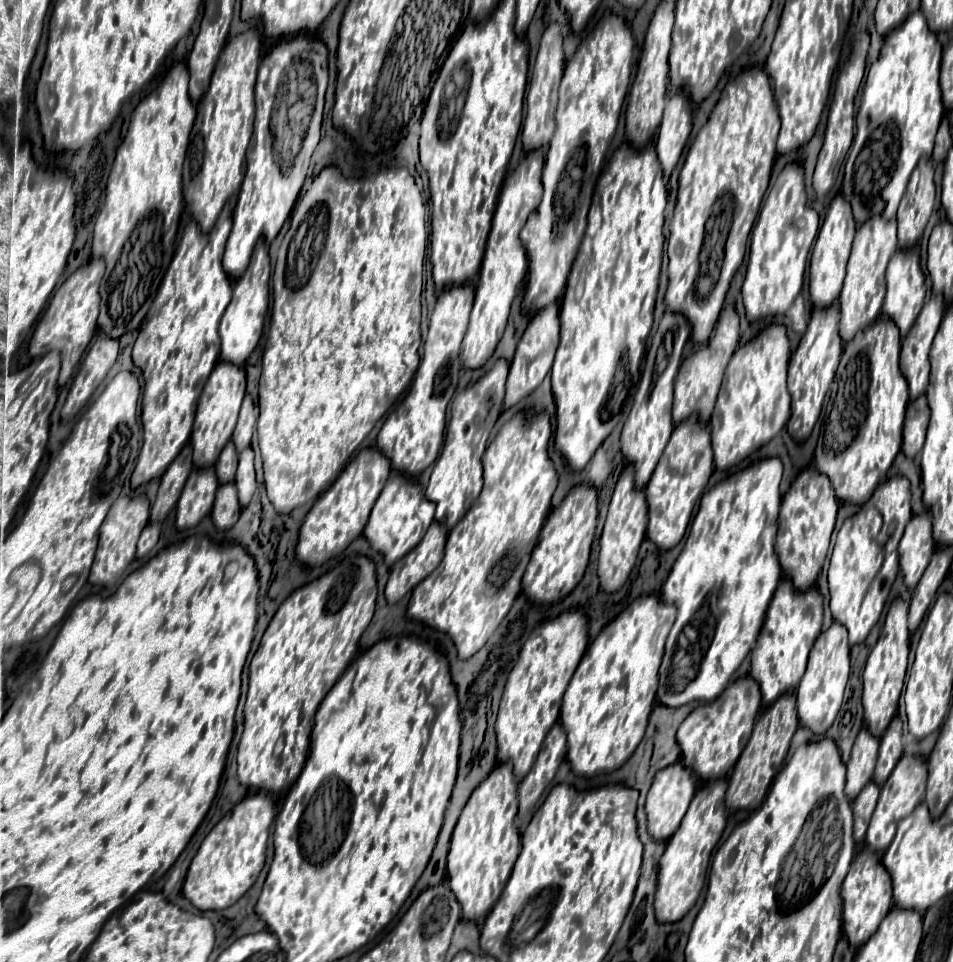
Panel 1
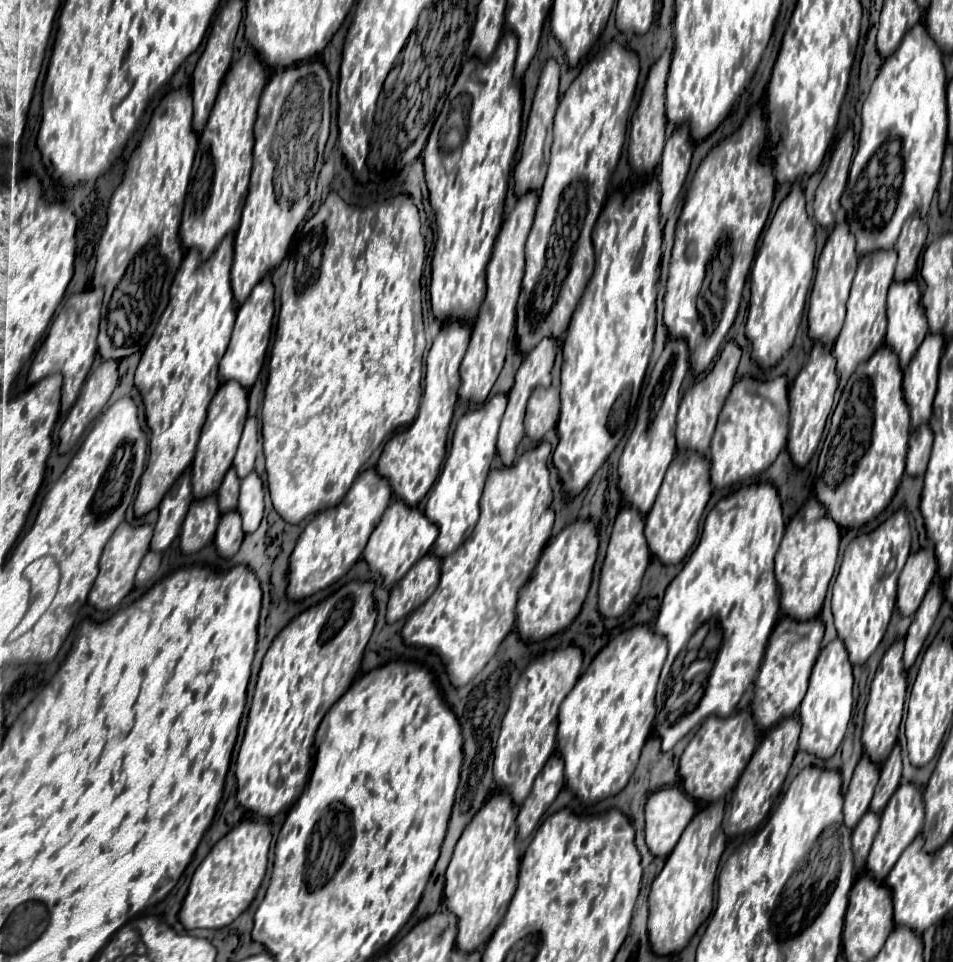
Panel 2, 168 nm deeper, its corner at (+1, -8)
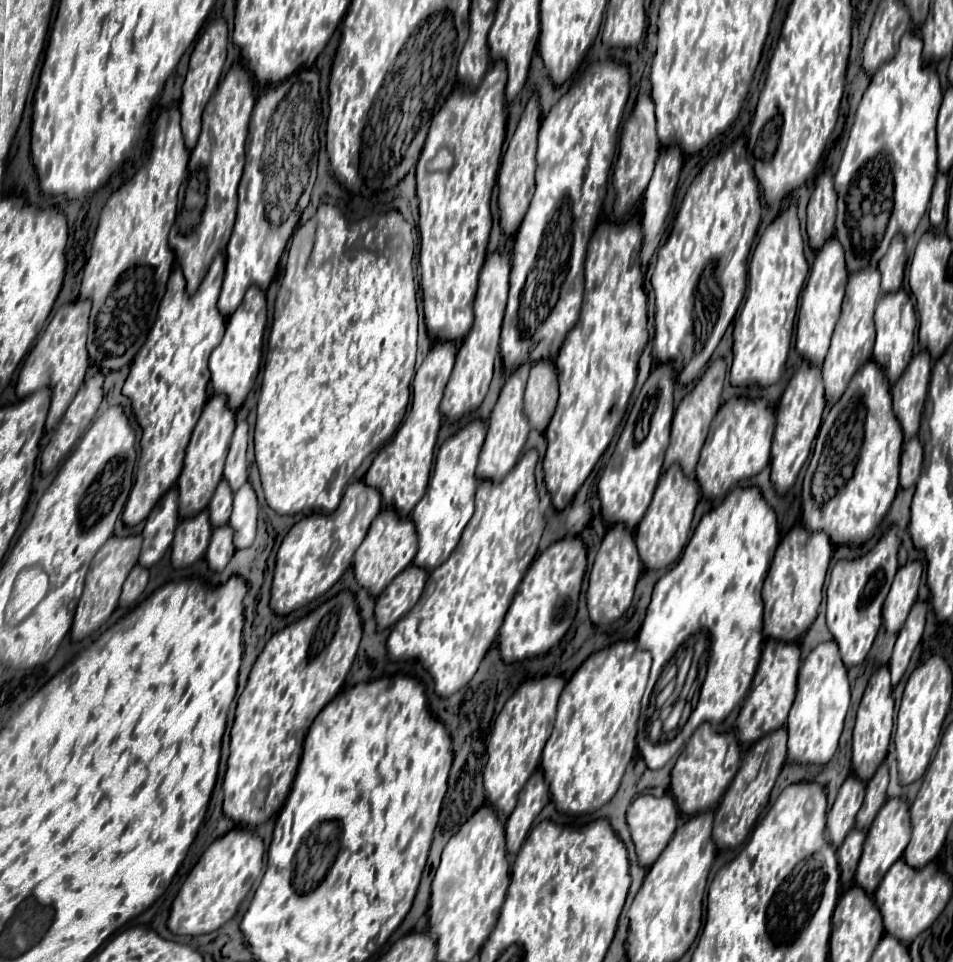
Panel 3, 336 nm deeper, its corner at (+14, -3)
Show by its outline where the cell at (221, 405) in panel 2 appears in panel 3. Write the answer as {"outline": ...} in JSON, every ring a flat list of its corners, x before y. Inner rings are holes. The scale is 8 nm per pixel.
{"outline":[[214,395,206,401,204,411,194,427,192,439,188,443,186,449,186,459,184,459,184,469,178,477,178,491,180,491,180,501,178,501,178,509,180,509,180,517,192,517,196,513,200,513,218,481,222,479,222,469,224,469,224,459,230,447,230,439,232,439,232,431,234,431,234,411,228,407,228,399,226,395]]}

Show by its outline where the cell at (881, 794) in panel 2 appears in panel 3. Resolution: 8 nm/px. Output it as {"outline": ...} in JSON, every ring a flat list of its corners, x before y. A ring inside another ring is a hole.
{"outline":[[882,763,874,777,866,783,866,797,856,817,856,827,866,831,886,801,886,785,888,785,888,765]]}

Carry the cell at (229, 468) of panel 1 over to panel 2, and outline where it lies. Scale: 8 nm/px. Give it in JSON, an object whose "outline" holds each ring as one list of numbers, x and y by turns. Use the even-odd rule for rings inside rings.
{"outline":[[231,468,217,492,217,500,219,500,219,508,221,512,231,512,237,508,237,498,239,498,239,486,241,486,241,480,239,476,235,474,235,470]]}

